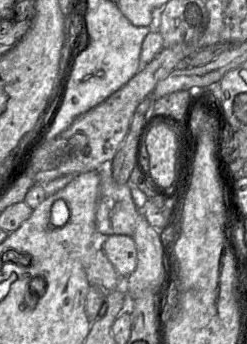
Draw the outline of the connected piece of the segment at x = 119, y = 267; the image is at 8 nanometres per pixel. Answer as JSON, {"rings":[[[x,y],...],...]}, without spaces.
{"rings":[[[109,235],[103,243],[102,250],[121,278],[126,278],[135,270],[137,250],[132,236]]]}

